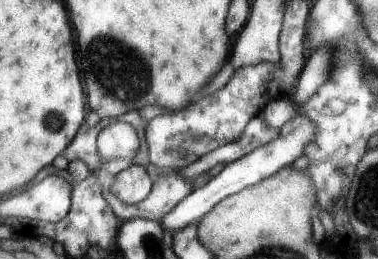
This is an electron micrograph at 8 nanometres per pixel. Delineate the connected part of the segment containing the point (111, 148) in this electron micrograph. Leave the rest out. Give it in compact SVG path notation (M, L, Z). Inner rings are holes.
M116 119L97 135L97 152L103 160L133 158L140 144L135 127L123 119Z

